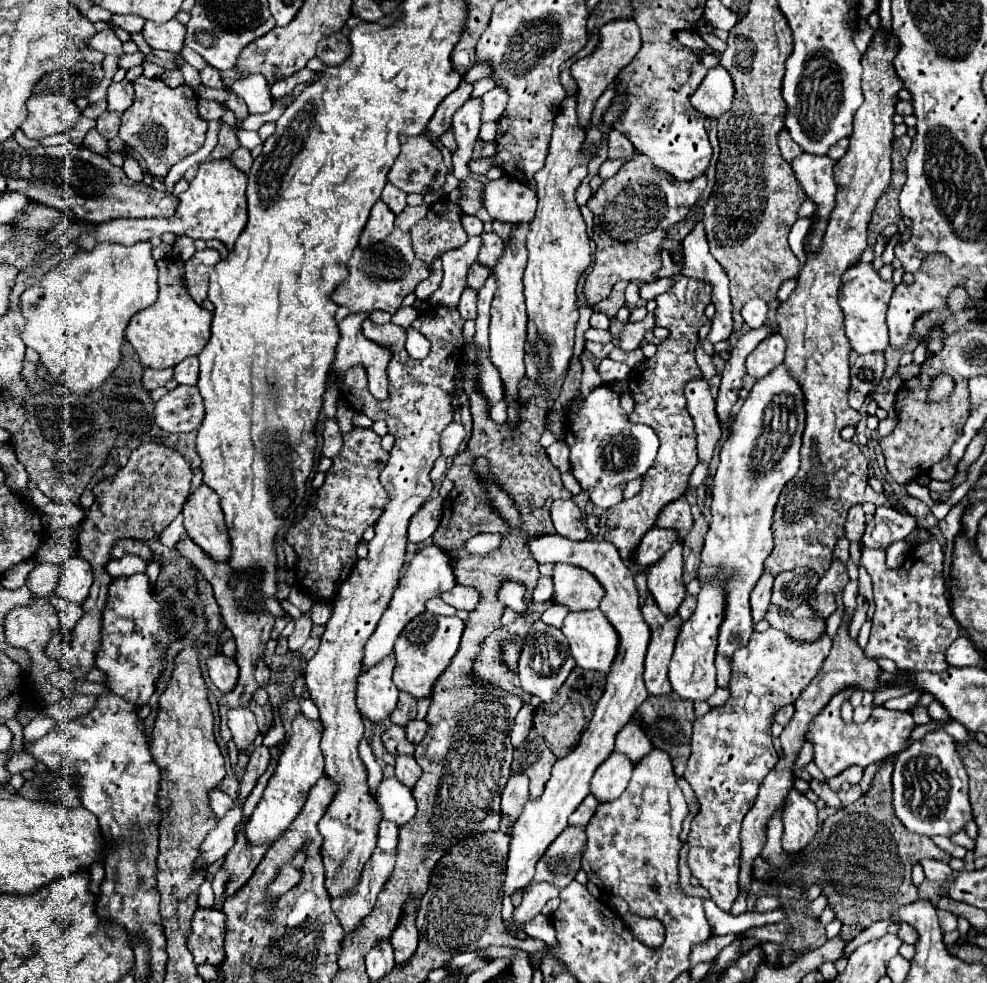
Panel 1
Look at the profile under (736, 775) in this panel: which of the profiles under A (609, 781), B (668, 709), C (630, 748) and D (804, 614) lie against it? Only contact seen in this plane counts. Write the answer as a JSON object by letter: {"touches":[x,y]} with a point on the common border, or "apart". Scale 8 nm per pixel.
{"A":"apart","B":{"touches":[690,747]},"C":"apart","D":{"touches":[792,638]}}

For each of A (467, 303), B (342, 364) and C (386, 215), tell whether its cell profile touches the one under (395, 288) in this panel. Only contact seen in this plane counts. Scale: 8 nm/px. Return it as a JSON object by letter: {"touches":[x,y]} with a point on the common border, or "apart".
{"A":"apart","B":{"touches":[360,312]},"C":{"touches":[381,239]}}

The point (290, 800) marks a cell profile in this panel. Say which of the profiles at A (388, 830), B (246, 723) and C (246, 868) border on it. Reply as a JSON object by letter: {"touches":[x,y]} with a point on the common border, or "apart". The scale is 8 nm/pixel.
{"A":"apart","B":"apart","C":{"touches":[248,838]}}

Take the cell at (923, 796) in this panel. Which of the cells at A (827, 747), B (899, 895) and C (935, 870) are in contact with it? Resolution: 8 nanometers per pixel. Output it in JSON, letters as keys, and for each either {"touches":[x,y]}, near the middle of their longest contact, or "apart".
{"A":{"touches":[901,751]},"B":{"touches":[895,814]},"C":"apart"}

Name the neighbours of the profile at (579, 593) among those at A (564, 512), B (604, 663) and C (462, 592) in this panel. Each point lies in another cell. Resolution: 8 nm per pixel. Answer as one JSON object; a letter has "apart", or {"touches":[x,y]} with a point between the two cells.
{"A":"apart","B":{"touches":[584,610]},"C":"apart"}

